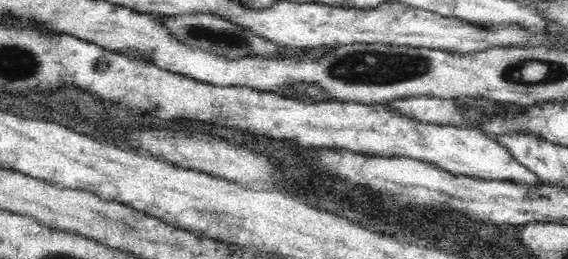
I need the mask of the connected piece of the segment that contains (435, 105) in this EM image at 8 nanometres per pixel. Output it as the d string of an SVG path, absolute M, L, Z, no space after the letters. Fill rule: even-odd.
M412 96L403 97L402 99L394 99L382 103L386 109L390 111L396 111L400 115L410 117L418 121L418 123L432 124L432 125L452 125L457 127L466 127L468 129L480 129L482 130L483 124L489 121L490 117L494 115L502 115L502 117L519 117L522 113L527 111L530 106L517 104L516 102L500 103L498 108L494 108L490 112L487 112L483 106L479 106L479 102L466 101L464 99L446 99L442 97L432 96Z

